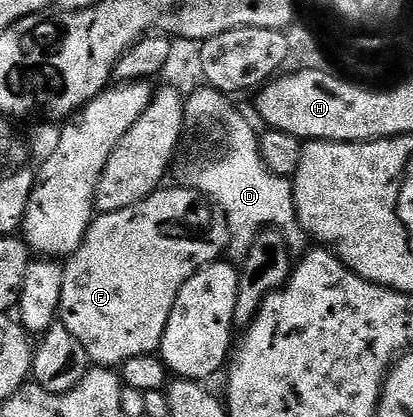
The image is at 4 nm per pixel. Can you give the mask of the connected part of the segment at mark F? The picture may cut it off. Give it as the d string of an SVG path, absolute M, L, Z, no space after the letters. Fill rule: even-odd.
M163 186L148 198L124 210L95 215L82 244L64 264L64 290L60 290L58 320L84 346L91 365L117 369L128 358L161 349L168 314L176 306L180 286L227 251L230 231L224 214L192 188Z

